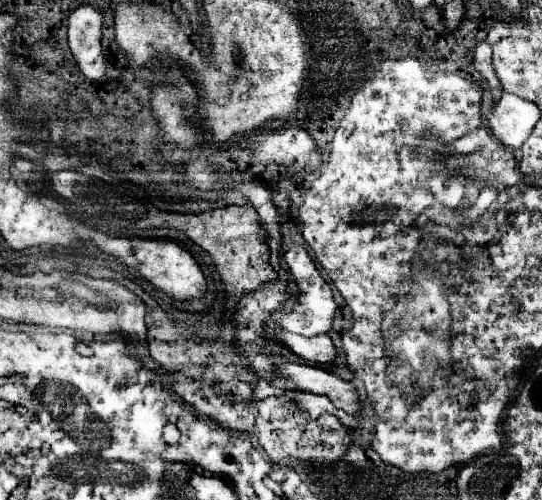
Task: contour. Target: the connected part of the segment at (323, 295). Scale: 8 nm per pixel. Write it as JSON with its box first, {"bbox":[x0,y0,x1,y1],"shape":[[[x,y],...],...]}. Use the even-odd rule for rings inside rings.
{"bbox":[278,246,336,336],"shape":[[[292,246],[286,252],[286,260],[288,260],[288,266],[292,270],[294,268],[304,268],[304,280],[302,280],[304,284],[302,284],[302,290],[300,290],[298,300],[294,302],[294,308],[288,314],[282,314],[282,318],[278,322],[280,328],[284,328],[288,332],[294,332],[294,334],[302,334],[302,336],[326,334],[330,330],[330,326],[332,326],[332,316],[334,316],[334,310],[336,310],[330,284],[320,276],[320,272],[316,270],[312,258],[308,256],[308,252],[302,246]]]}

